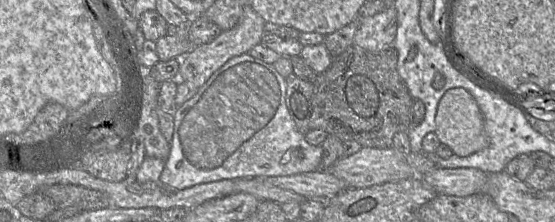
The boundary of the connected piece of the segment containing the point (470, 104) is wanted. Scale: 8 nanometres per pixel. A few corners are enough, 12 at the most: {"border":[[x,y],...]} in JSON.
{"border":[[461,87],[440,99],[434,133],[459,157],[490,144],[476,100]]}

